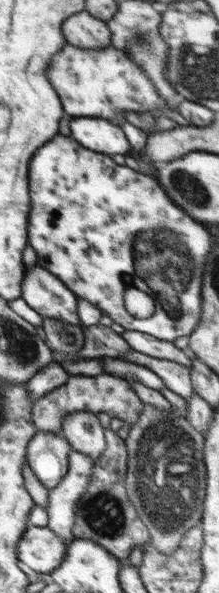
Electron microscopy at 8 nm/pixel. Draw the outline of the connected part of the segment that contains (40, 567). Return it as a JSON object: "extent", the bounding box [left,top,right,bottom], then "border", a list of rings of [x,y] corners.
{"extent":[17,525,68,575],"border":[[[28,525],[17,546],[18,560],[26,570],[49,575],[61,565],[68,541],[55,535],[49,527]]]}

